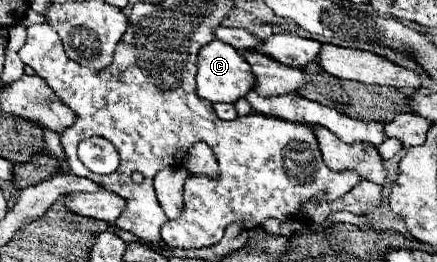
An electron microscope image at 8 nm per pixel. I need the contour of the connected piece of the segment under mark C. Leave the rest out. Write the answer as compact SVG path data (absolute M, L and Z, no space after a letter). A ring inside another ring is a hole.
M214 40L206 46L202 46L198 54L198 76L196 76L196 94L212 104L216 102L228 102L236 104L238 98L244 98L256 84L256 76L250 70L250 64L226 42Z

